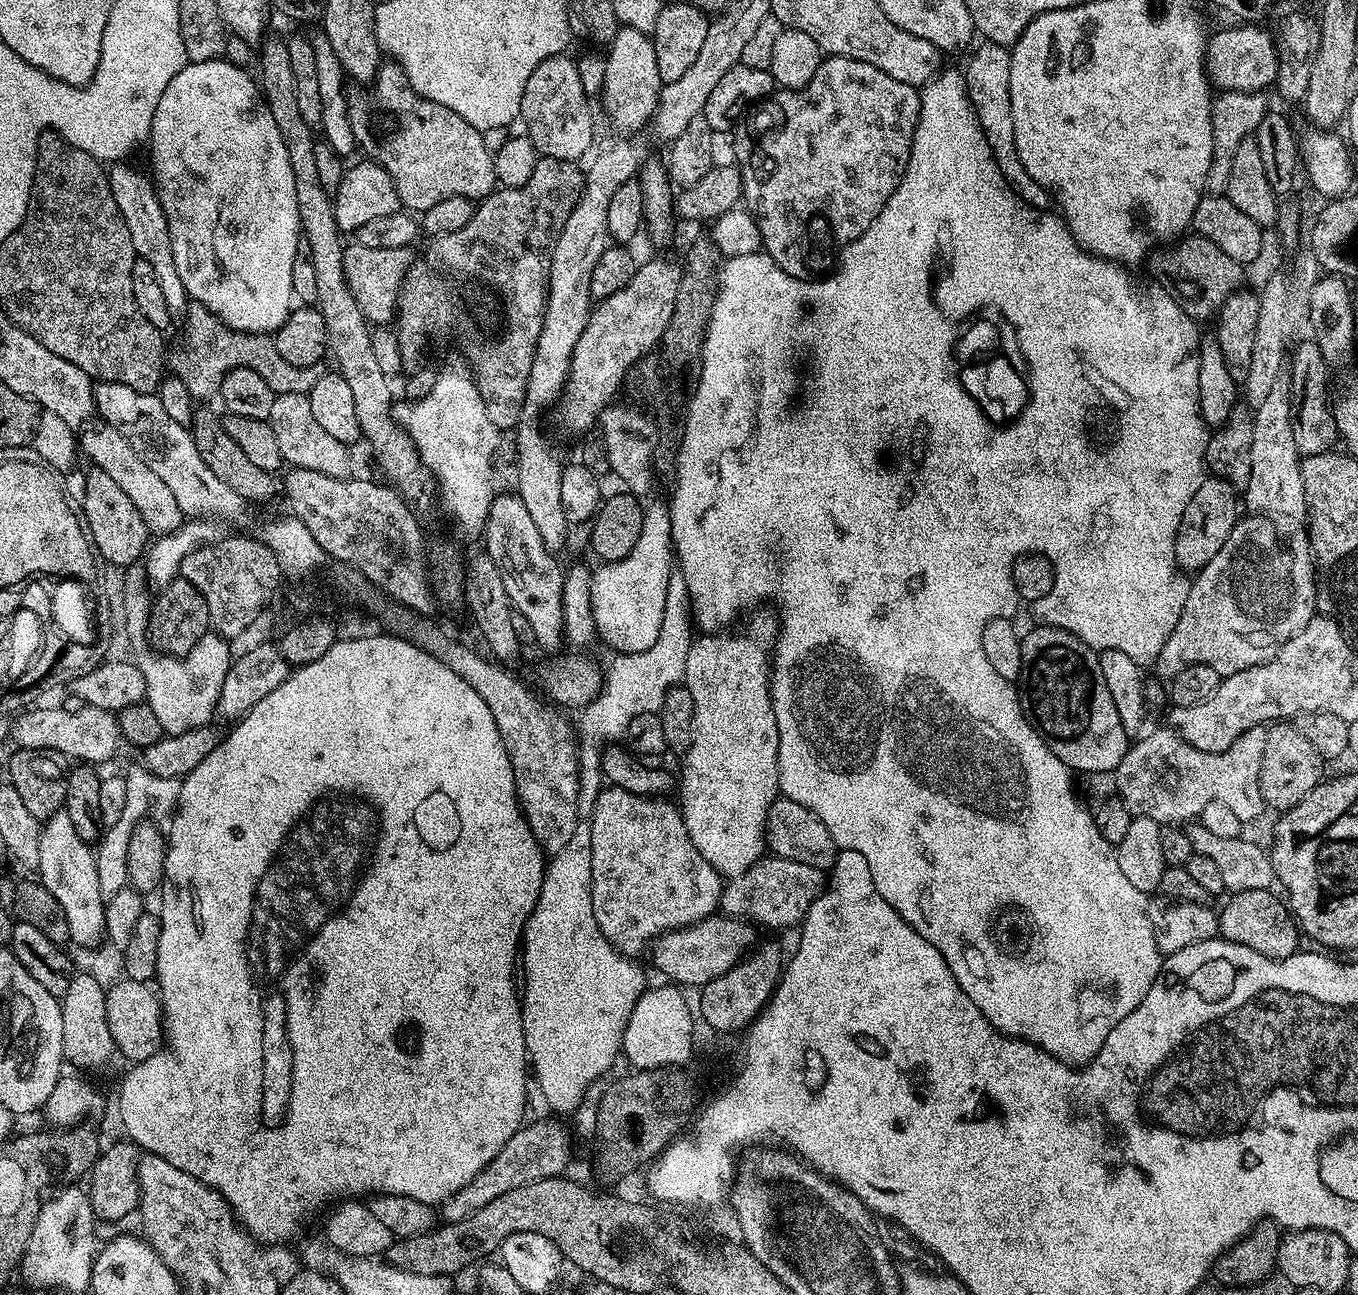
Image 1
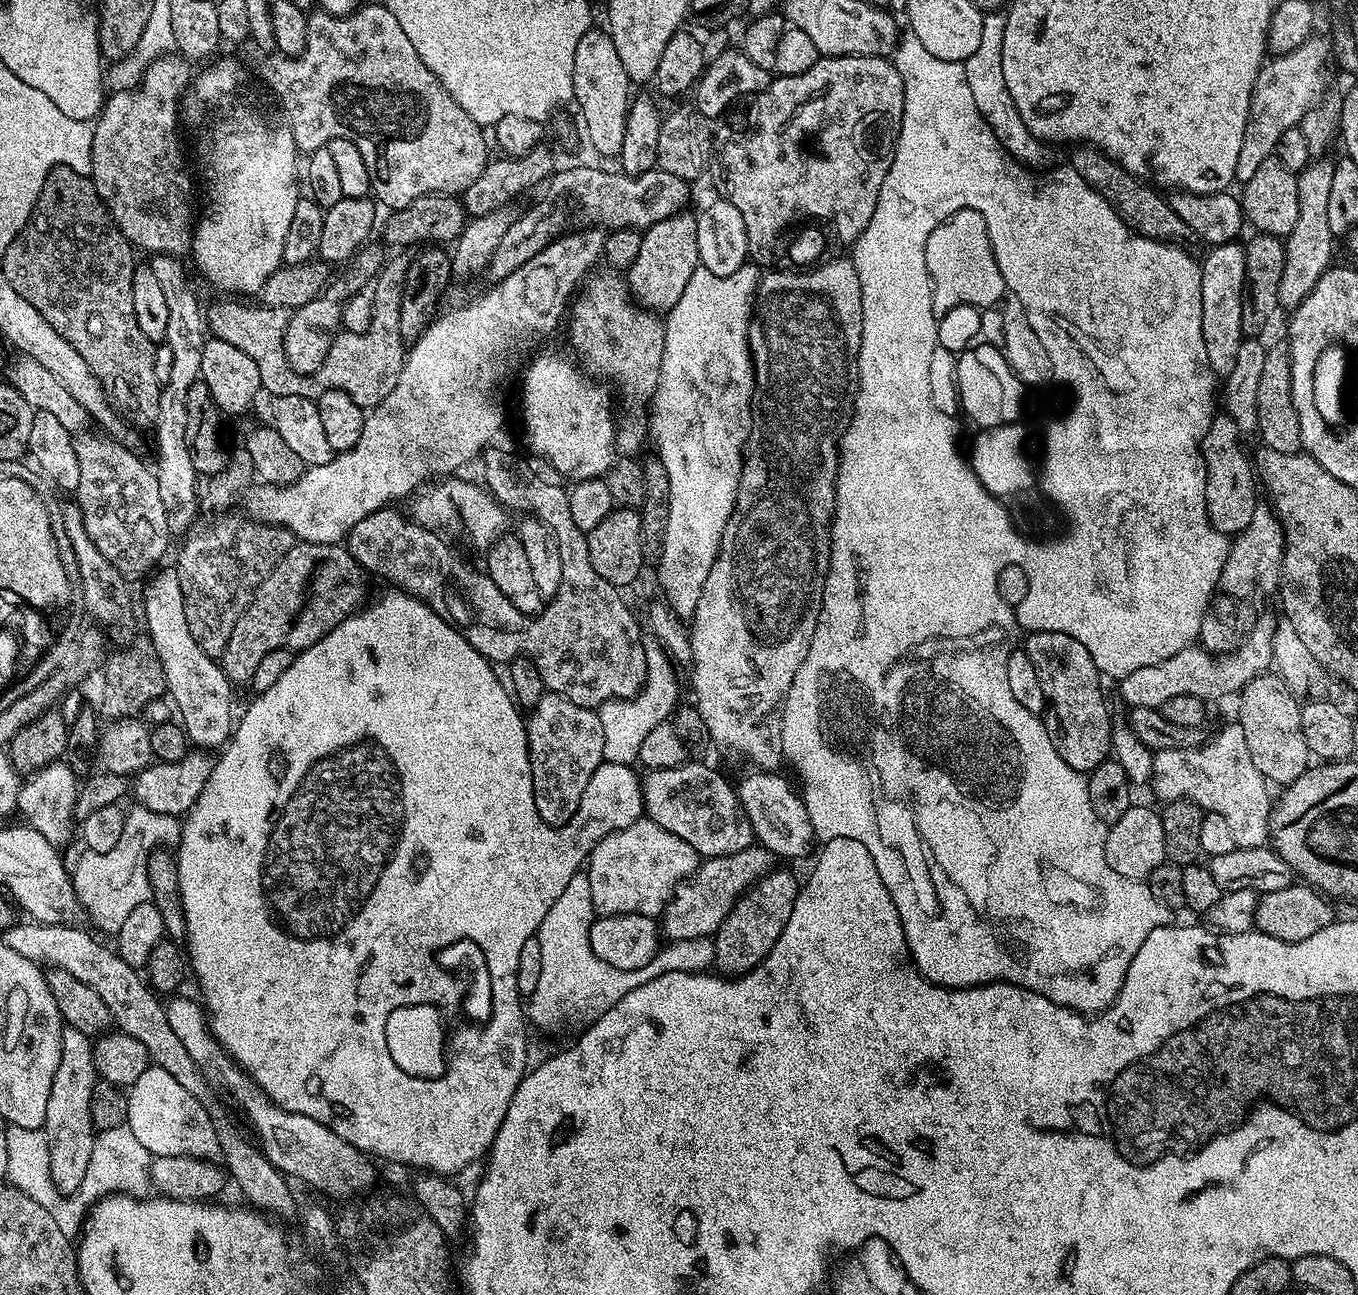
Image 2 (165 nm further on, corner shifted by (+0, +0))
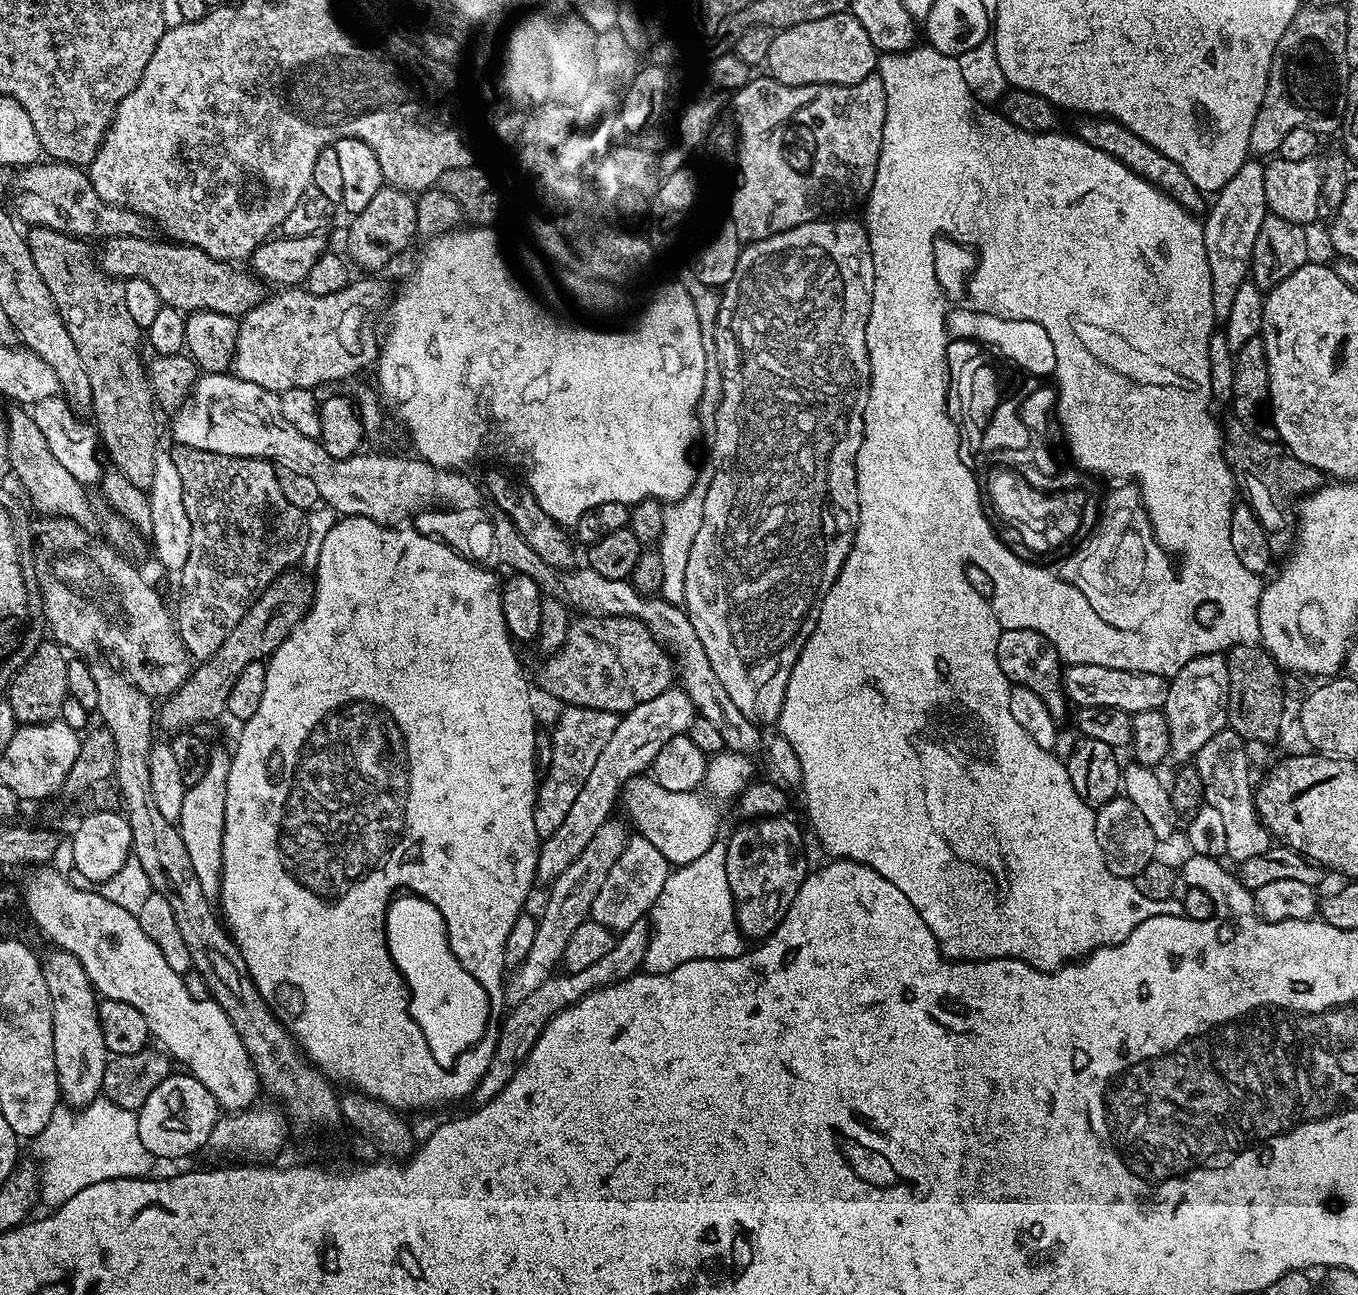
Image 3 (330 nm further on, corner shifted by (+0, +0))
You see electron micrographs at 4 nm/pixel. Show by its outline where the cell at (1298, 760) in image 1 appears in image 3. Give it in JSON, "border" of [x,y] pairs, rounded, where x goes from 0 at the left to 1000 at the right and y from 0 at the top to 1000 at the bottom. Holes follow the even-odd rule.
{"border":[[[912,497],[903,507],[905,514],[905,560],[919,570],[923,568],[925,571],[938,571],[943,565],[943,555],[946,553],[946,525],[943,523],[944,521],[943,514],[928,497]]]}

